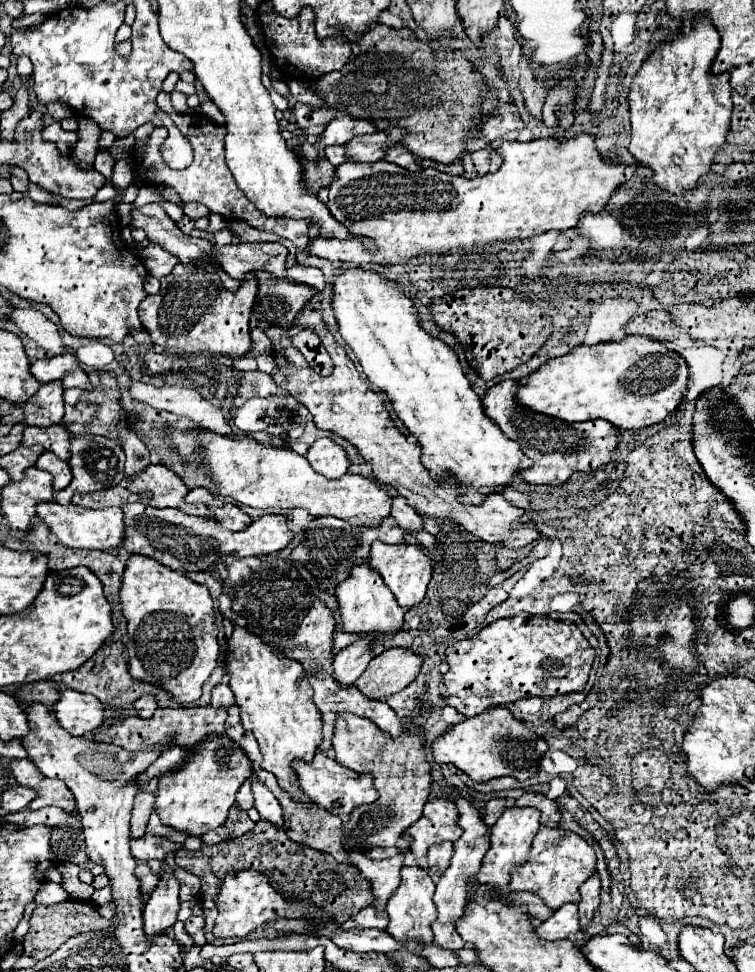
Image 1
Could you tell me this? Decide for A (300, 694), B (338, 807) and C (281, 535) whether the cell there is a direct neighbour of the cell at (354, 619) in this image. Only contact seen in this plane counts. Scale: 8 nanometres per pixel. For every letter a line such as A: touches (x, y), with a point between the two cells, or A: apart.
A: apart
B: apart
C: apart

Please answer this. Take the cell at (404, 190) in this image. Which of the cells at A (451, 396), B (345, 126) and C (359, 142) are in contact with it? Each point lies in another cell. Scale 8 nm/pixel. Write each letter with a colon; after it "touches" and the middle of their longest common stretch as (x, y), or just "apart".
A: touches (357, 265)
B: apart
C: touches (365, 162)

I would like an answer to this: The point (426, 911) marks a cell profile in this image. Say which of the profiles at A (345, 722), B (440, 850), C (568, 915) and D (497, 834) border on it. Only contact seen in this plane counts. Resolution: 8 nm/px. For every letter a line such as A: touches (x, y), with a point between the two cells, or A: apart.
A: touches (396, 889)
B: touches (430, 874)
C: apart
D: apart

